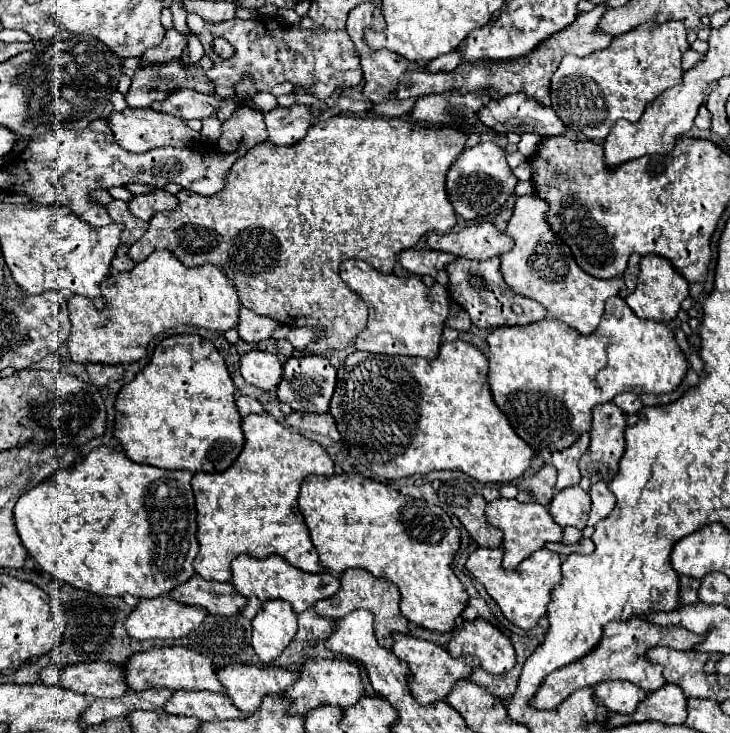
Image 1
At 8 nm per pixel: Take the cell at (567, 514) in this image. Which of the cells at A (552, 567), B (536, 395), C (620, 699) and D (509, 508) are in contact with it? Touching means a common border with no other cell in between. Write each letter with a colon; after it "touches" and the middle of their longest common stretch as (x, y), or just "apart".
A: apart
B: apart
C: apart
D: touches (553, 518)

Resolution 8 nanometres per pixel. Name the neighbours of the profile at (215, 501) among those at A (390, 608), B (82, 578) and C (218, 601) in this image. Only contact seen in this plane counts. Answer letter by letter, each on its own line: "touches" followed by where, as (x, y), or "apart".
A: apart
B: touches (196, 523)
C: touches (210, 580)

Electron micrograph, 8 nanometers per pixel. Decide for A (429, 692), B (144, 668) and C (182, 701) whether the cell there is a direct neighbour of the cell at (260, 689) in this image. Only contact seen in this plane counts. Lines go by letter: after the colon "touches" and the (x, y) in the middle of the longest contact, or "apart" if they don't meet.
A: apart
B: touches (219, 680)
C: touches (234, 704)

